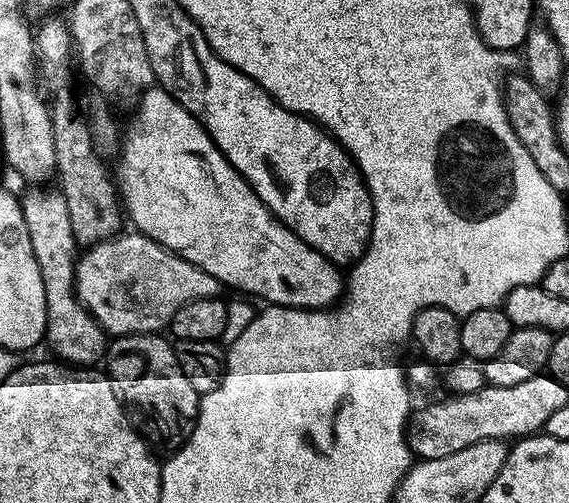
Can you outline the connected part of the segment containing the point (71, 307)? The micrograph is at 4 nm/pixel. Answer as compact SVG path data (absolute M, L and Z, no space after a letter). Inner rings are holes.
M58 189L31 191L27 196L22 196L21 202L25 223L29 225L29 237L33 241L33 255L37 257L37 269L41 269L45 285L46 346L51 346L60 355L58 358L67 365L95 363L98 359L100 362L109 339L102 325L87 312L87 307L75 294L77 244L73 237L73 225L69 221L69 209L65 209L65 197Z

